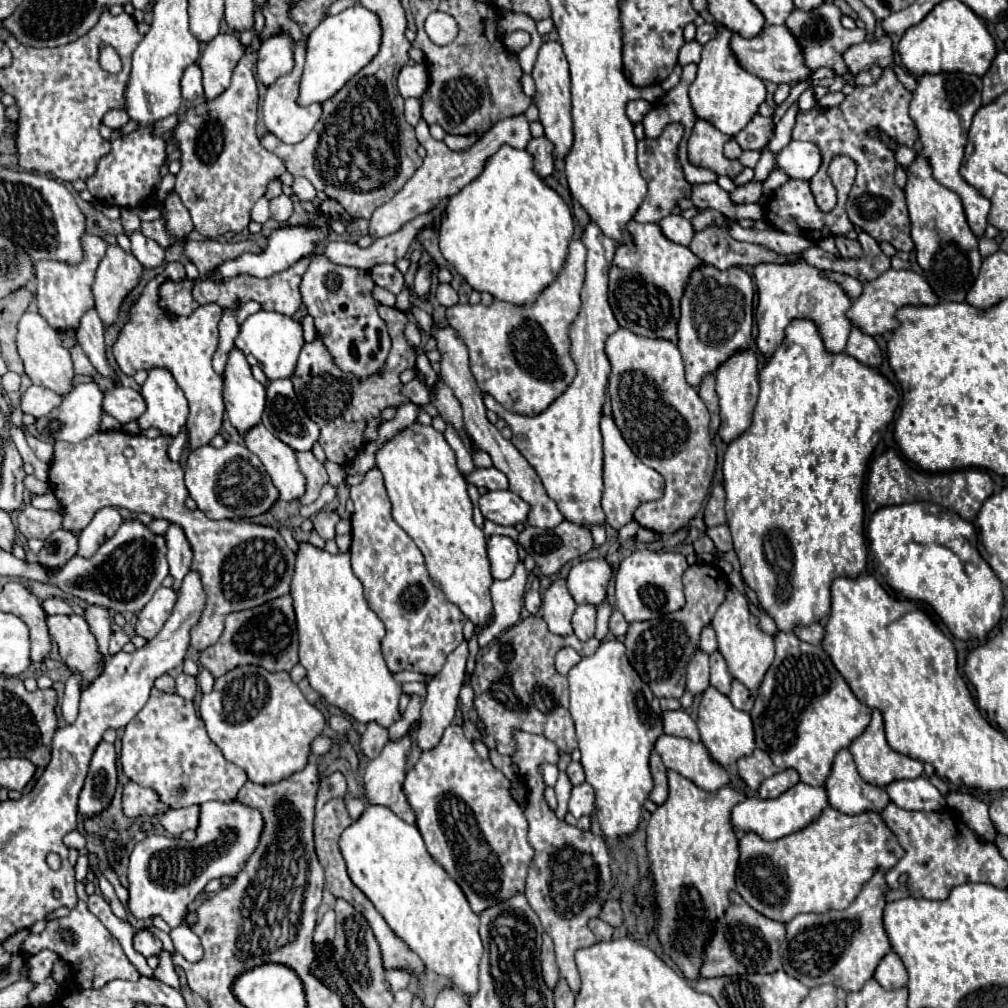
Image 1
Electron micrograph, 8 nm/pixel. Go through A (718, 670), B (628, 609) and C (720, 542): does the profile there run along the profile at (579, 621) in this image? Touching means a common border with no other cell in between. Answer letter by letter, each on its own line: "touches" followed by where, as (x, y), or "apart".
A: apart
B: apart
C: apart

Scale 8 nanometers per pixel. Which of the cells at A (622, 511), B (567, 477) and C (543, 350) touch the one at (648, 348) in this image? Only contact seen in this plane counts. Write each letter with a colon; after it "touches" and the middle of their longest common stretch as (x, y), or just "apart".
A: touches (643, 463)
B: touches (608, 359)
C: apart

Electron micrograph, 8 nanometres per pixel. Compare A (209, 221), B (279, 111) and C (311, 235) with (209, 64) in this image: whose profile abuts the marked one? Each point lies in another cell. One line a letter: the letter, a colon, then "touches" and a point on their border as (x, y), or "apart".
A: touches (230, 79)
B: apart
C: apart

